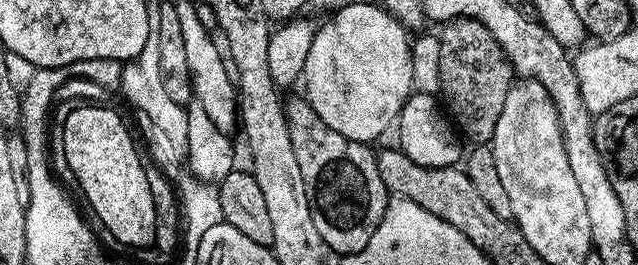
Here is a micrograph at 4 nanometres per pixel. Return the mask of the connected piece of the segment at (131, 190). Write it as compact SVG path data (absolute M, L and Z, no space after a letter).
M82 105L72 110L62 121L62 157L78 180L91 211L120 244L134 249L153 246L156 206L148 188L147 162L142 161L129 127L116 110L102 105Z

